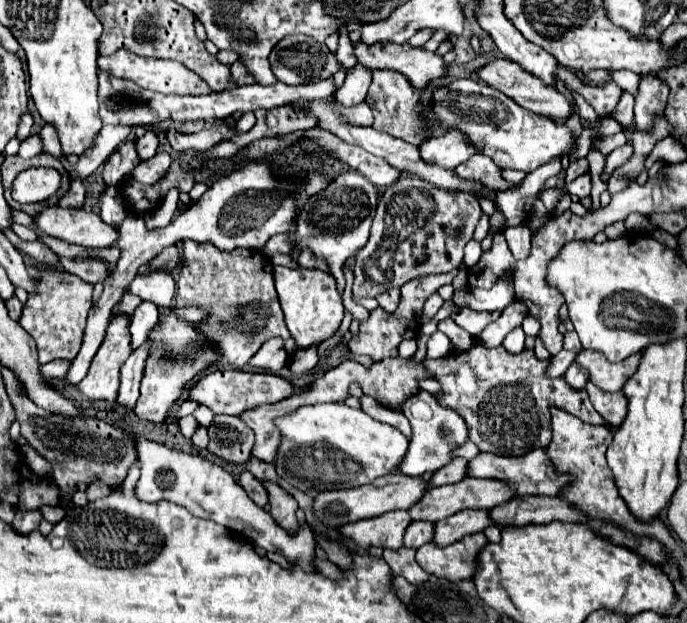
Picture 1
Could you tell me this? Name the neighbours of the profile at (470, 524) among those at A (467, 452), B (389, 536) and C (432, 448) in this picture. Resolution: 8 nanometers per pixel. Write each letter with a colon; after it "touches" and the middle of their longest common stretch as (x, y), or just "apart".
A: apart
B: apart
C: apart

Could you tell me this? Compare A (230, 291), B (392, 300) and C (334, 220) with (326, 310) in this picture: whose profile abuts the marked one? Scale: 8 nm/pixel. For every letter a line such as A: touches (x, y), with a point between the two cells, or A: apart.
A: touches (280, 303)
B: apart
C: touches (335, 280)

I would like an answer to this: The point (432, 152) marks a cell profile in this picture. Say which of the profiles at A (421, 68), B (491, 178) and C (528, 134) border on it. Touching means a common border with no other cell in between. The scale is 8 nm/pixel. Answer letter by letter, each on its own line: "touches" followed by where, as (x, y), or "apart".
A: apart
B: touches (462, 163)
C: touches (465, 138)

